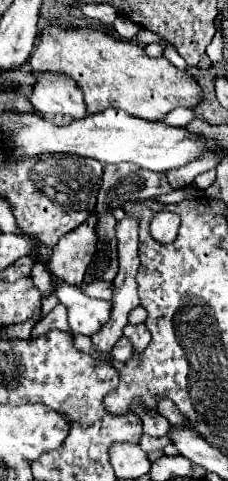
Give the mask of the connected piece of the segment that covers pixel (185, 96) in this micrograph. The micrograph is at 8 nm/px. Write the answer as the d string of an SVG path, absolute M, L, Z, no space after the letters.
M48 26L42 30L40 44L36 46L34 54L30 56L30 66L34 72L66 72L72 76L78 86L84 92L84 102L88 114L102 112L106 108L118 108L132 116L144 118L144 120L164 120L164 116L178 108L186 106L192 108L202 100L200 86L188 76L188 72L176 70L166 58L148 58L144 48L132 42L114 40L112 36L94 30L94 28L60 28L60 26Z

